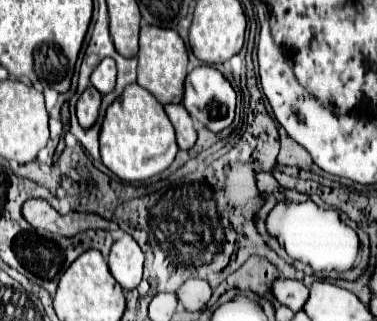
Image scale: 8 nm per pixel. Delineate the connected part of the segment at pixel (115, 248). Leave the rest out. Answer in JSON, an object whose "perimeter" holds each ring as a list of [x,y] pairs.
{"perimeter":[[[124,234],[112,244],[108,268],[124,290],[134,290],[142,282],[142,266],[144,254],[130,234]]]}

